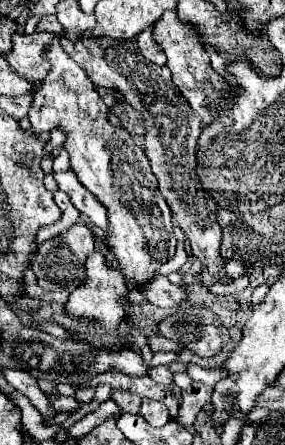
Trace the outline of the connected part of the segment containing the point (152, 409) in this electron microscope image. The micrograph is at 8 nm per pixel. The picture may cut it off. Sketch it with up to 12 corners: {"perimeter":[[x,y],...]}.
{"perimeter":[[143,399],[139,415],[152,426],[166,425],[170,420],[161,401]]}

